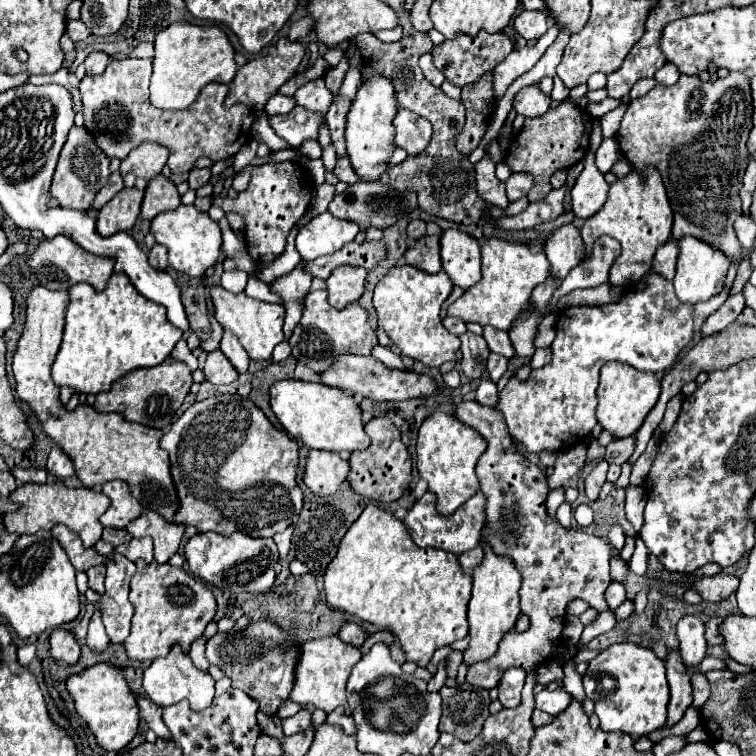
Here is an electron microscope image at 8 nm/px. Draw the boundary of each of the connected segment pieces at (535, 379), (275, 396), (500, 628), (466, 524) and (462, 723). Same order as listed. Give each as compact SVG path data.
M649 272L641 282L635 286L643 286L643 290L627 290L619 302L605 304L605 306L577 306L563 310L557 316L557 336L551 344L553 360L549 366L531 370L527 380L519 380L511 376L507 386L499 392L497 410L505 416L509 426L509 434L513 440L523 444L527 452L541 452L553 450L559 452L589 436L595 428L595 390L599 380L599 370L607 362L623 362L641 372L665 372L673 366L677 356L683 348L689 346L693 338L693 306L681 304L675 296L673 284L663 280L655 272Z
M279 380L269 390L271 408L287 430L289 436L301 440L307 448L333 450L333 452L355 452L369 446L369 436L363 432L361 410L353 396L345 394L341 388L331 388L325 384L313 384L303 380Z
M481 542L481 548L483 548L483 562L473 572L473 592L469 600L469 612L467 612L469 636L471 636L471 642L465 650L467 664L475 664L491 658L497 652L497 644L503 638L503 634L515 626L515 620L521 614L519 610L521 576L513 560L509 560L507 556L497 556L491 544L487 542Z
M477 490L461 508L457 508L457 512L453 512L451 516L443 516L437 512L435 508L437 498L433 492L425 492L423 498L419 498L407 512L407 516L403 518L403 524L407 528L407 534L411 536L411 540L415 542L415 546L419 548L439 548L439 550L447 550L453 552L455 556L475 548L481 542L481 528L485 526L485 494L481 490Z
M461 684L455 688L443 686L439 694L443 698L439 732L449 732L463 742L473 740L489 716L489 692L485 688Z

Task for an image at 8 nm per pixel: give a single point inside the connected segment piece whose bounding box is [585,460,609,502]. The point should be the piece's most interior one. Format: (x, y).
(593, 482)

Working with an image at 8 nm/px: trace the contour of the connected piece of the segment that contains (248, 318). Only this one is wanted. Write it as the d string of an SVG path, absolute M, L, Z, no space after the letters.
M215 284L209 286L209 298L213 302L213 316L215 320L225 328L231 330L241 346L247 350L247 354L253 360L267 360L271 358L273 348L283 342L283 318L285 318L285 308L281 304L269 304L269 302L261 302L255 298L249 298L245 292L233 294L229 290L225 290L223 286Z

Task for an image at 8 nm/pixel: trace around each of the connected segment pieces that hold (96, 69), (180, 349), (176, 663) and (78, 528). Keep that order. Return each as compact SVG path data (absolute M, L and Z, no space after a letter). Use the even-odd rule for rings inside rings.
M91 52L87 58L85 58L85 68L87 68L87 74L101 74L107 64L109 64L109 56L105 52Z
M179 340L177 344L175 344L175 348L173 348L173 352L171 352L171 358L175 360L179 360L179 362L183 362L183 364L187 364L191 370L197 370L197 358L191 354L191 350L187 348L187 344L185 344L185 340Z
M179 644L171 646L171 652L165 658L155 658L151 666L143 674L143 688L145 694L157 704L157 706L171 706L177 704L179 700L189 700L193 710L203 710L211 704L213 694L215 694L215 680L211 678L209 672L199 670L191 658L179 648Z
M47 482L47 484L23 484L15 492L11 492L11 500L19 504L17 512L3 514L3 524L9 532L15 534L35 534L37 530L51 530L57 524L71 528L85 544L85 548L95 546L101 538L103 526L99 518L109 508L109 500L103 492L95 488L67 488L63 482Z

